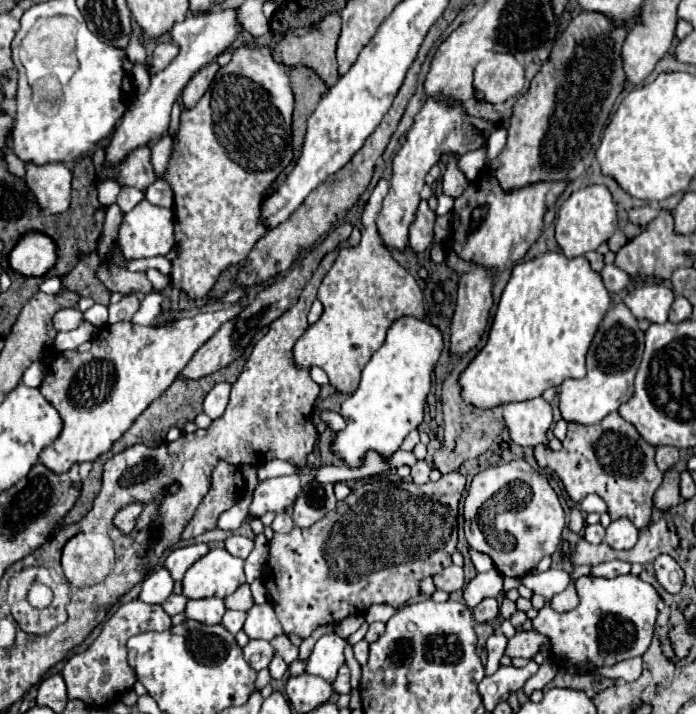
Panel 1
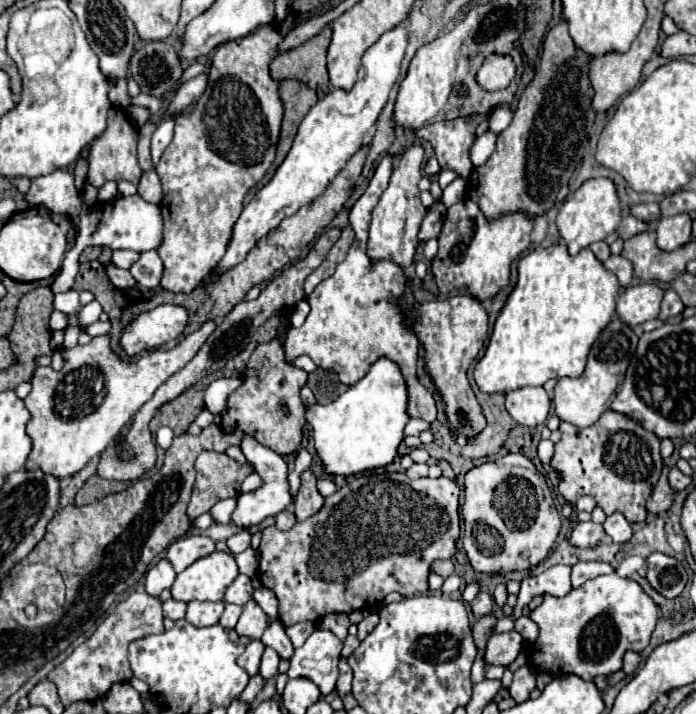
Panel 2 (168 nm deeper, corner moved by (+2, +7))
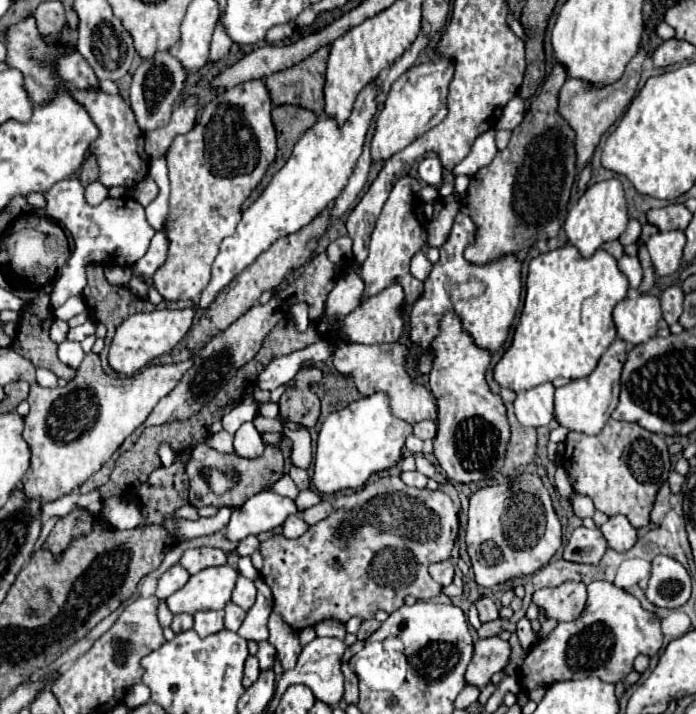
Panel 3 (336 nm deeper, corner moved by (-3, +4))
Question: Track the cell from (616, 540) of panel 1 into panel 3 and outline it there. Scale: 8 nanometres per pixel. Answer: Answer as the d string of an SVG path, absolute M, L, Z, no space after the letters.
M621 514L619 516L611 516L599 530L605 536L609 548L613 548L617 552L625 552L625 550L633 548L633 544L637 542L637 530Z

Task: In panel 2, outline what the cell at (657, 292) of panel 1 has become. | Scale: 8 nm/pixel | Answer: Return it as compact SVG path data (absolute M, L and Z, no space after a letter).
M638 283L626 287L616 299L618 317L636 327L648 319L656 319L660 313L660 301L664 291L656 283Z

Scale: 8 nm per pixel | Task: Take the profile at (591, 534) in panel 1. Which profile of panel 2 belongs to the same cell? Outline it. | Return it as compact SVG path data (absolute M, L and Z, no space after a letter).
M588 521L588 523L578 523L570 535L570 543L576 547L594 547L602 541L604 537L604 527L600 523Z

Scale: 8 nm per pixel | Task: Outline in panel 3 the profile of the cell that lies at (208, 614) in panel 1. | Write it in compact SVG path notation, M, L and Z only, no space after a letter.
M209 610L209 612L197 612L195 614L195 628L201 638L211 636L219 630L223 630L223 610Z

